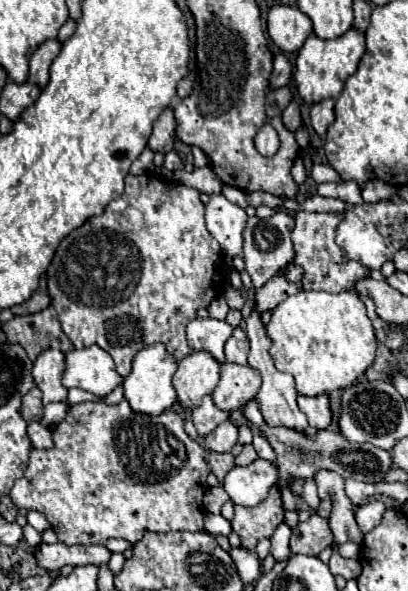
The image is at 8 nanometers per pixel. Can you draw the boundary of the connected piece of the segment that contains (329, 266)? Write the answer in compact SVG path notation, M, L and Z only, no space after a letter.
M296 213L296 227L292 233L292 241L296 247L296 261L302 265L302 287L312 291L342 291L342 277L368 277L368 271L358 265L358 261L342 261L342 253L338 245L334 245L334 229L338 227L338 213Z

